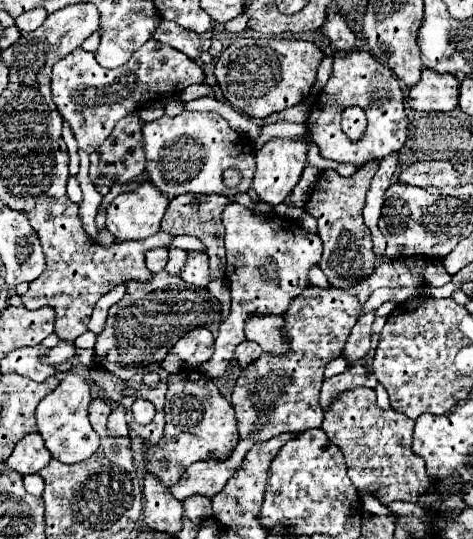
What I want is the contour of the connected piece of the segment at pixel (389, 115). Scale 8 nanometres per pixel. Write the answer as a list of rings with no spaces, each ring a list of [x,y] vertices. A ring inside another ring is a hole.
[[[367,51],[335,53],[333,57],[333,75],[321,91],[321,103],[311,109],[307,119],[311,139],[317,143],[321,155],[337,163],[353,163],[355,167],[363,167],[367,161],[399,151],[407,139],[409,119],[403,107],[403,91],[393,71],[373,59],[373,55]],[[351,105],[363,107],[369,121],[363,139],[357,143],[351,143],[341,131],[341,113]]]

